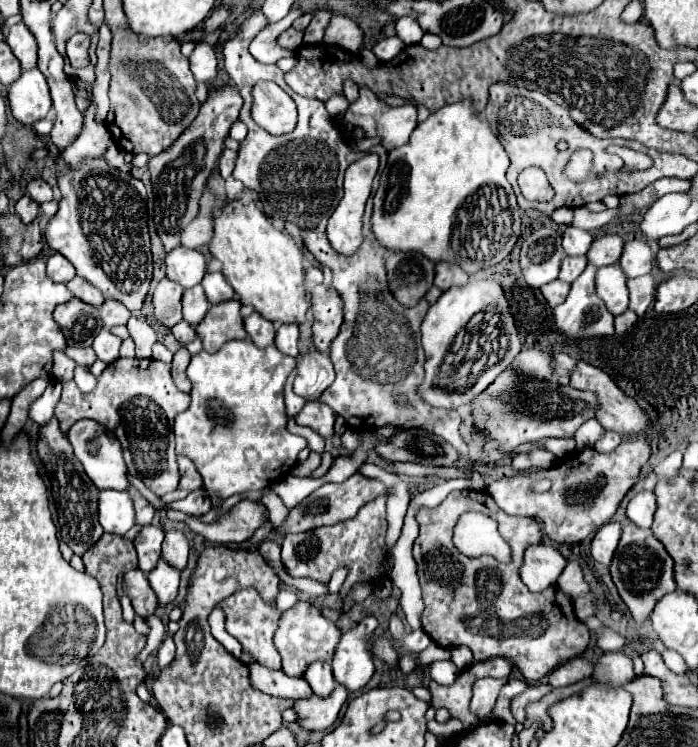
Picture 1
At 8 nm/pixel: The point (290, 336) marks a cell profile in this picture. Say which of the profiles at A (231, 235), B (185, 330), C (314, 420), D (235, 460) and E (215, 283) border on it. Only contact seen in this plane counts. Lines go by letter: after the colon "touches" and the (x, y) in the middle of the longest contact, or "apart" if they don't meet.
A: touches (287, 323)
B: apart
C: apart
D: touches (282, 352)
E: apart

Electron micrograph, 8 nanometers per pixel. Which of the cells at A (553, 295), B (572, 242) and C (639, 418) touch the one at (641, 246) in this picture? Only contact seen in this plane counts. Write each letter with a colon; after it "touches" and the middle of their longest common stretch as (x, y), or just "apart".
A: apart
B: apart
C: apart

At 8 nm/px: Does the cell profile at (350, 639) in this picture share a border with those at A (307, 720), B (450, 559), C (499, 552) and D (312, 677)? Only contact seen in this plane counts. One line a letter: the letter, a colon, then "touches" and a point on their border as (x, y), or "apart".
A: touches (343, 685)
B: apart
C: apart
D: touches (332, 672)

